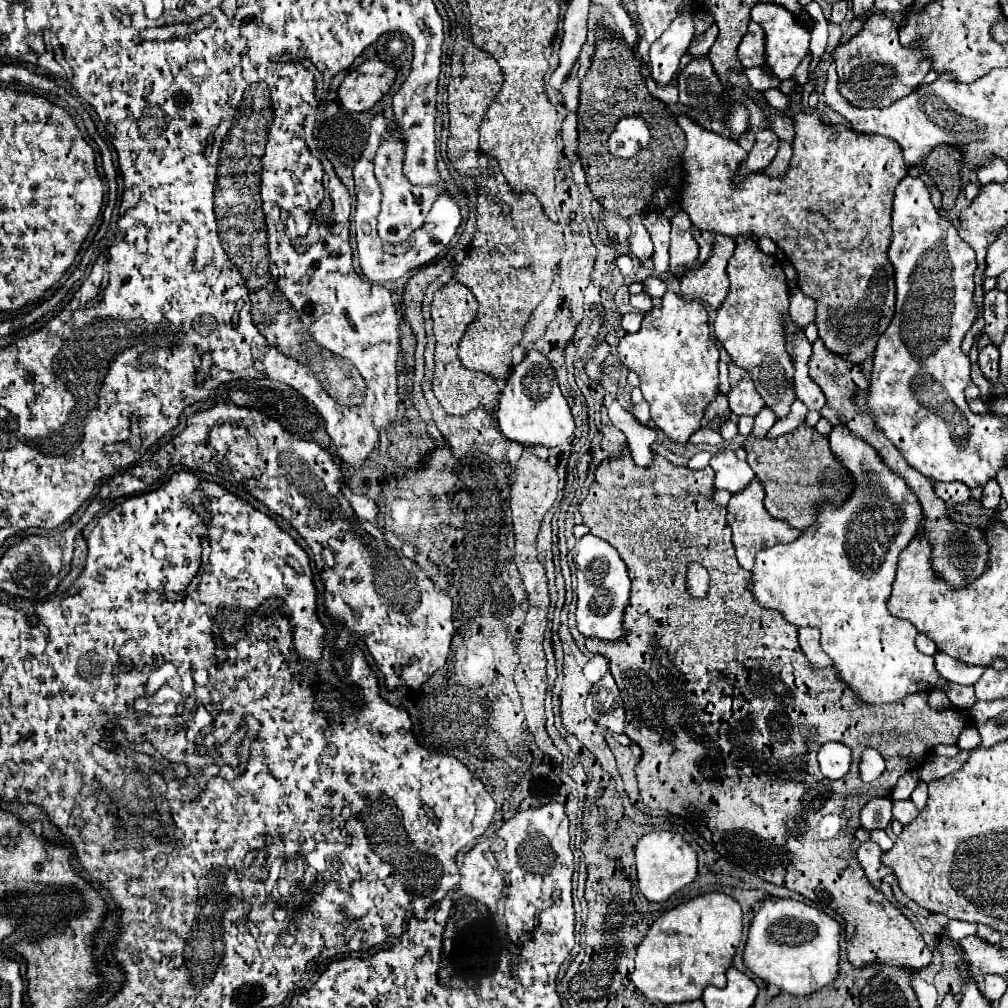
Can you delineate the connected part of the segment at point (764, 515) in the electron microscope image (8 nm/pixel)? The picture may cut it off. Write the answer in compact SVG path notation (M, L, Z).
M759 478L751 480L751 484L747 488L743 488L741 492L733 494L729 504L727 504L727 524L731 526L733 532L733 546L737 552L737 560L739 564L749 570L755 562L755 554L767 546L775 546L775 544L787 544L787 542L795 542L797 536L801 534L797 528L791 528L785 522L775 520L763 506L763 498L765 498L765 490L763 484L759 482Z

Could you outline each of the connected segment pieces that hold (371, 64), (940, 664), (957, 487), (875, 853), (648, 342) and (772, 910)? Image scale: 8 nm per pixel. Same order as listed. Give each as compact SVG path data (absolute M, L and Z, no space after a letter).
M379 58L365 60L345 76L337 88L337 98L349 112L369 110L391 90L395 74L397 70Z
M937 652L933 656L935 660L935 670L949 682L955 682L955 684L975 684L985 668L979 668L979 666L969 666L969 664L963 664L959 660L953 660L951 656L943 654L943 652Z
M933 482L933 488L947 506L963 504L969 498L969 488L961 482Z
M871 840L863 842L861 848L857 850L857 860L859 860L859 864L863 866L867 878L869 878L869 882L871 882L873 886L875 886L875 884L881 884L883 876L891 874L891 870L881 864L881 854L883 854L883 850L879 848L879 844L875 844L875 842L871 842Z
M667 290L661 306L645 314L641 330L625 334L617 346L621 364L635 372L641 382L643 398L651 404L655 426L673 442L685 444L699 430L703 410L719 390L719 350L709 336L707 310L699 300L683 300Z
M789 898L765 900L751 922L743 950L743 964L761 980L775 984L789 994L813 994L833 982L837 976L839 930L839 922L817 908Z

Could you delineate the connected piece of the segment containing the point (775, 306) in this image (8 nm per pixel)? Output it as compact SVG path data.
M737 236L733 240L735 252L727 266L729 294L717 308L713 330L733 362L751 374L751 380L765 404L777 414L777 418L785 418L785 410L789 410L795 400L795 368L785 350L781 324L781 316L789 310L789 286L779 260L761 252L755 236Z

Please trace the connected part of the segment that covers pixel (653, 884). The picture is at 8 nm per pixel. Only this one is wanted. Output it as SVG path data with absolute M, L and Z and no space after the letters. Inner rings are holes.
M653 830L639 838L635 844L635 864L637 864L637 882L643 896L651 902L663 902L683 886L691 884L697 876L697 854L685 842L681 834Z

